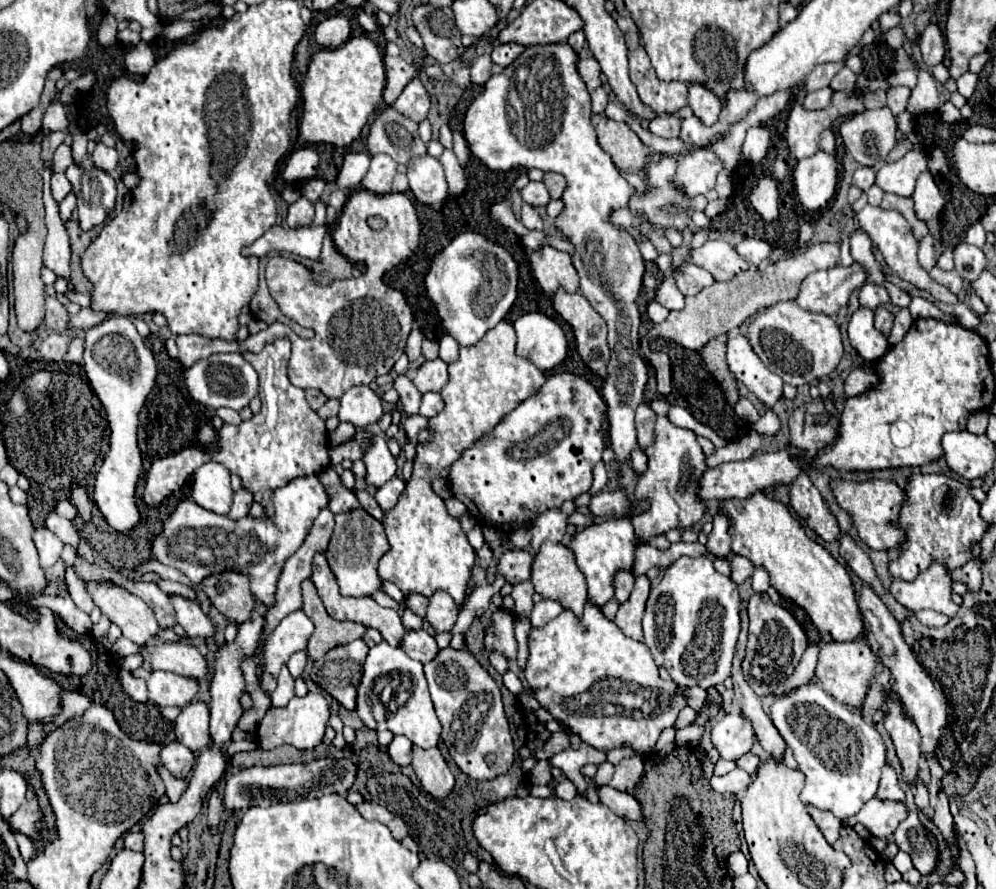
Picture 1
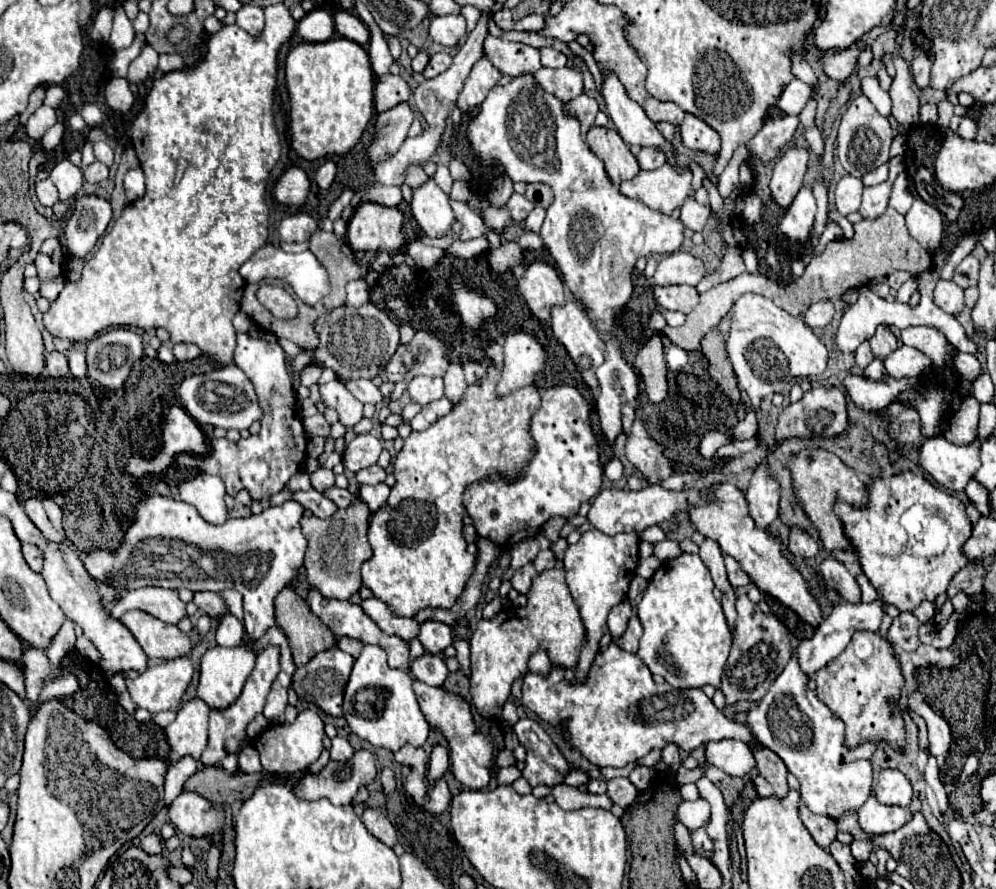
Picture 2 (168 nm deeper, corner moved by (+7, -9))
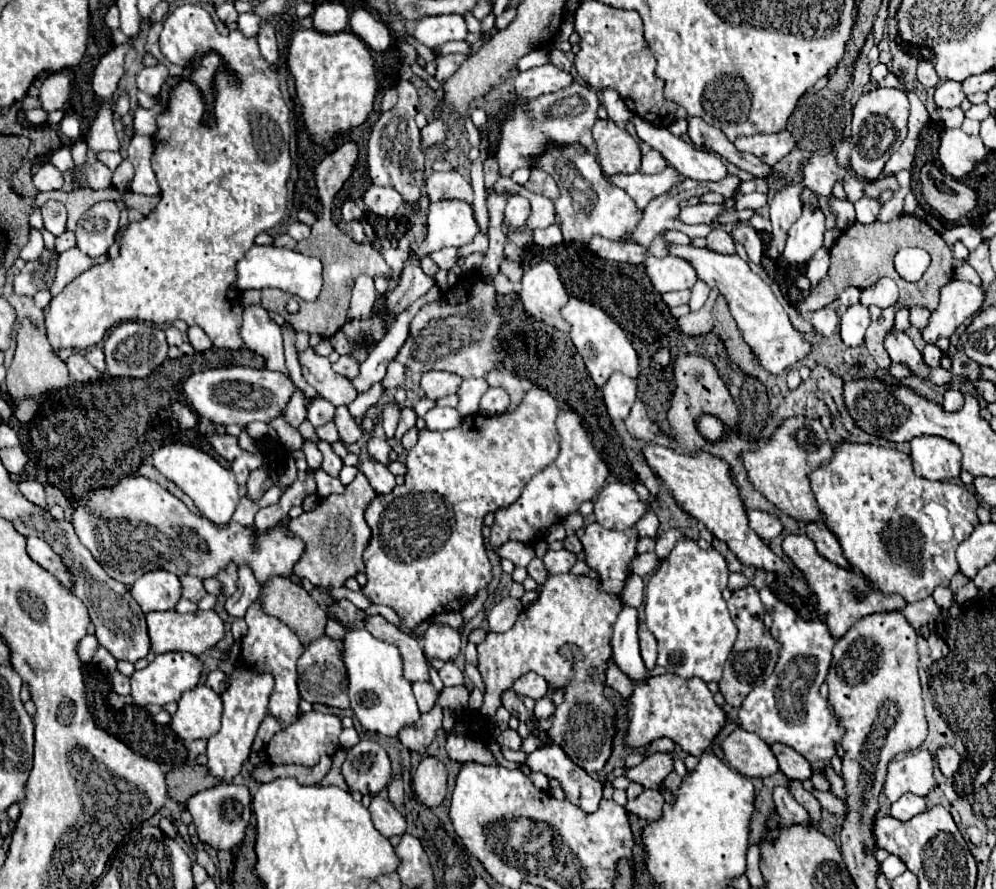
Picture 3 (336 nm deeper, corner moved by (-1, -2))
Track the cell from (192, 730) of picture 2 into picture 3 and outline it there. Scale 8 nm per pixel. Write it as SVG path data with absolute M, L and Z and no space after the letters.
M207 685L185 691L171 727L185 741L209 739L221 727L221 697Z

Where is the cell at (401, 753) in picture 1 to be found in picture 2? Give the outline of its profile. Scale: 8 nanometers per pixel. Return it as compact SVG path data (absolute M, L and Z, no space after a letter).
M383 768L379 776L381 776L381 784L383 784L383 790L391 794L391 792L395 790L395 772L393 772L391 768Z

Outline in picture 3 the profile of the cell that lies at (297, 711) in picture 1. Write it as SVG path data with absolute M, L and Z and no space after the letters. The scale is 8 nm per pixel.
M311 711L303 713L297 723L287 727L285 731L279 731L273 735L273 739L267 745L267 757L273 765L307 765L313 767L319 763L321 755L333 755L339 749L339 733L343 725L337 715L331 713L321 713L321 711Z

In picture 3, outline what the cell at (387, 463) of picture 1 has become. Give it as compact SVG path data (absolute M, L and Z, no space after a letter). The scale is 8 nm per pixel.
M371 437L371 439L369 439L369 453L371 453L377 461L387 463L387 461L389 461L391 447L389 447L387 441L383 441L383 439L379 439L379 437Z

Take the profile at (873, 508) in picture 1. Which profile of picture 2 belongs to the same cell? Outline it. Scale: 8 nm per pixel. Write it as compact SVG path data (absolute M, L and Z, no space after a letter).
M803 450L797 458L789 462L791 474L793 474L793 484L797 490L797 498L819 530L819 538L823 546L829 552L839 552L839 550L853 550L849 548L849 540L845 540L845 528L841 528L841 520L837 520L837 514L833 512L833 504L837 500L845 504L853 504L853 508L865 508L865 492L867 484L857 478L857 474L847 468L835 454L827 450Z

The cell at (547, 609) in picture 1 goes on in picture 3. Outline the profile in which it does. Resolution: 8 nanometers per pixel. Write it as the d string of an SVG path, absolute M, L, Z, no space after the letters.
M549 689L549 693L543 697L543 699L539 699L537 703L535 703L535 717L537 717L537 721L541 721L541 719L549 719L551 715L553 715L553 711L555 711L555 705L551 703L551 689Z

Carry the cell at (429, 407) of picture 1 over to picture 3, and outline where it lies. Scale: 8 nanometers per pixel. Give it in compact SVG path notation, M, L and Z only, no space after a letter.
M435 407L423 419L425 419L427 429L431 429L431 431L455 429L463 421L463 417L459 415L459 411L457 409L451 409L451 407Z

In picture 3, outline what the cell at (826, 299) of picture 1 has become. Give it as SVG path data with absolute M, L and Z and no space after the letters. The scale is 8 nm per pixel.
M825 307L825 309L813 311L811 325L819 337L831 337L839 327L839 317L831 307Z

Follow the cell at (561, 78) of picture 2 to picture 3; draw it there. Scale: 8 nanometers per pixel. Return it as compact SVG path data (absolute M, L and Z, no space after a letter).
M549 63L543 67L533 67L533 69L517 73L515 93L521 99L533 99L533 97L539 97L545 93L559 91L571 83L573 83L571 73L565 73Z

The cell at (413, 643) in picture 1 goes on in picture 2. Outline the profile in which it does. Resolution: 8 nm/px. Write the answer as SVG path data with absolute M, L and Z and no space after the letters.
M425 652L423 656L411 660L409 674L413 680L421 680L421 682L431 684L431 686L443 686L449 670L447 670L441 656Z

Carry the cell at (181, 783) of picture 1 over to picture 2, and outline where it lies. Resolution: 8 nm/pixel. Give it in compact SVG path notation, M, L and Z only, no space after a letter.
M181 792L169 806L169 818L187 836L209 836L221 830L223 816L217 806L195 792Z

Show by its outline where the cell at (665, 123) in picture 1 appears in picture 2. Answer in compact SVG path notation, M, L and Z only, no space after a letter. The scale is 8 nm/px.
M641 148L641 152L637 154L637 162L643 170L655 170L667 162L667 156L659 148Z

